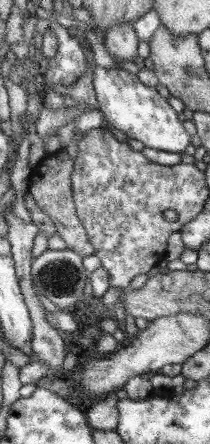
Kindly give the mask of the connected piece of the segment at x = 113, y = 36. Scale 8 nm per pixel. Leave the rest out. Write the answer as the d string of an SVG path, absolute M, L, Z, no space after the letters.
M131 24L112 26L104 35L104 45L113 58L133 61L137 57L140 39Z

